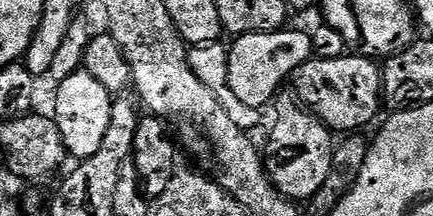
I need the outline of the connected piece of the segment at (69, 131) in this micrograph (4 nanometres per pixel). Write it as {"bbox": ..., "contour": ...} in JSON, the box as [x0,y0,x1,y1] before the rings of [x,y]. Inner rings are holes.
{"bbox":[51,68,114,160],"contour":[[[84,68],[67,76],[67,80],[56,83],[55,89],[57,95],[53,98],[51,117],[59,128],[59,136],[63,136],[66,155],[73,160],[95,156],[111,124],[114,95],[107,88],[103,88],[103,84],[99,84],[99,80],[95,80],[95,76],[88,74]]]}

